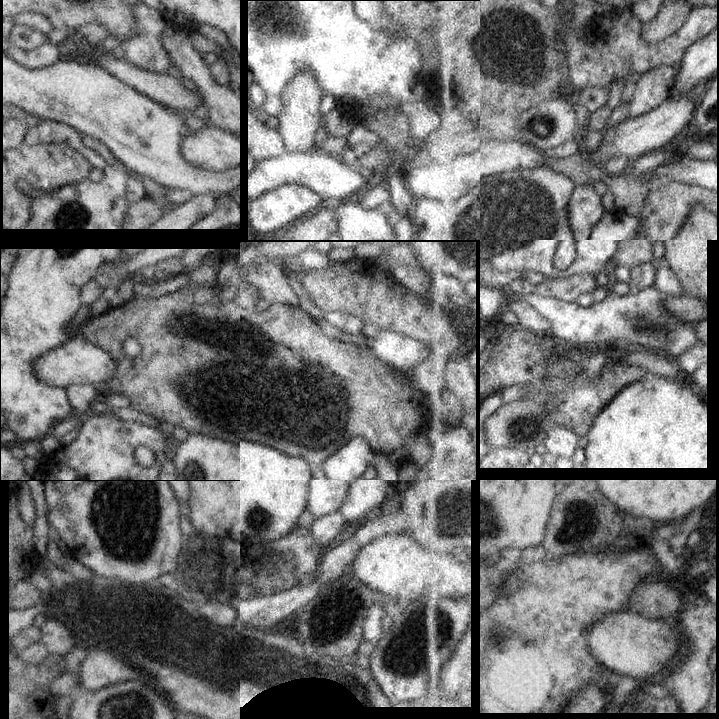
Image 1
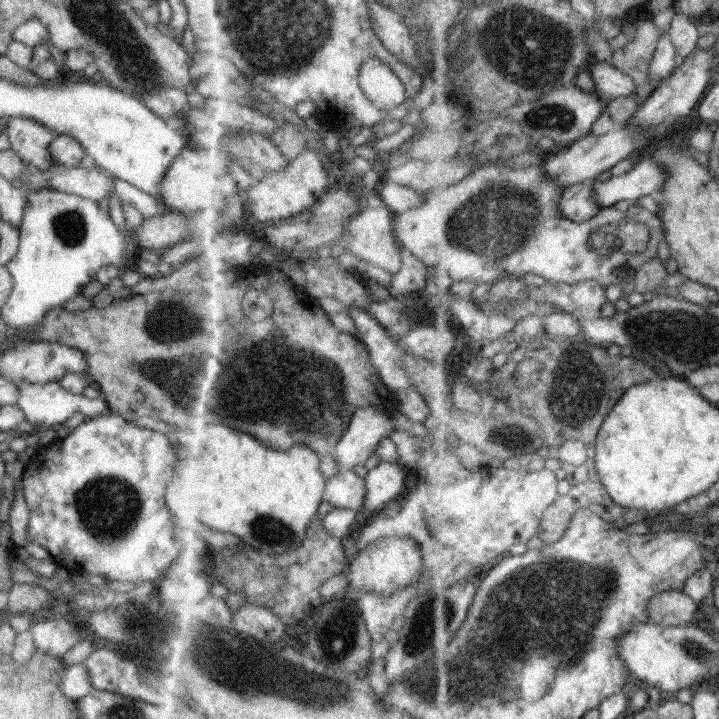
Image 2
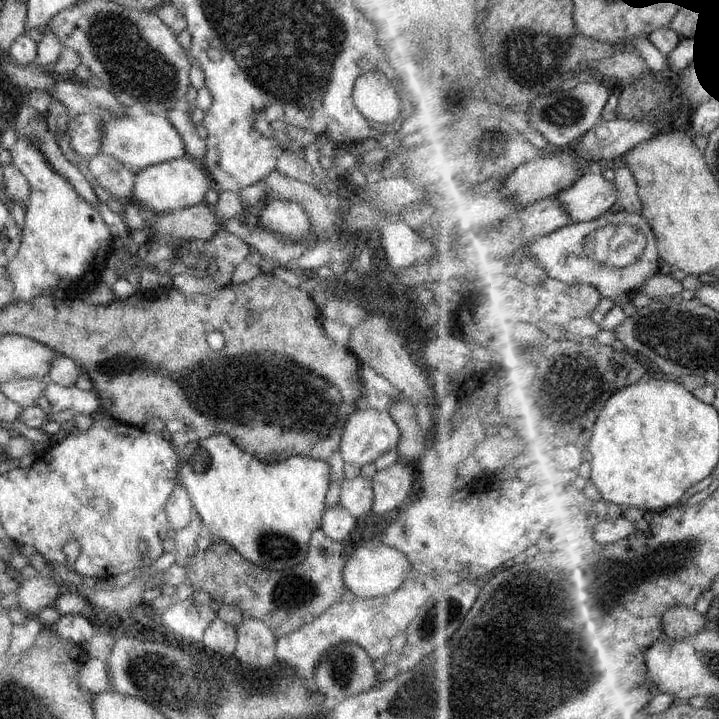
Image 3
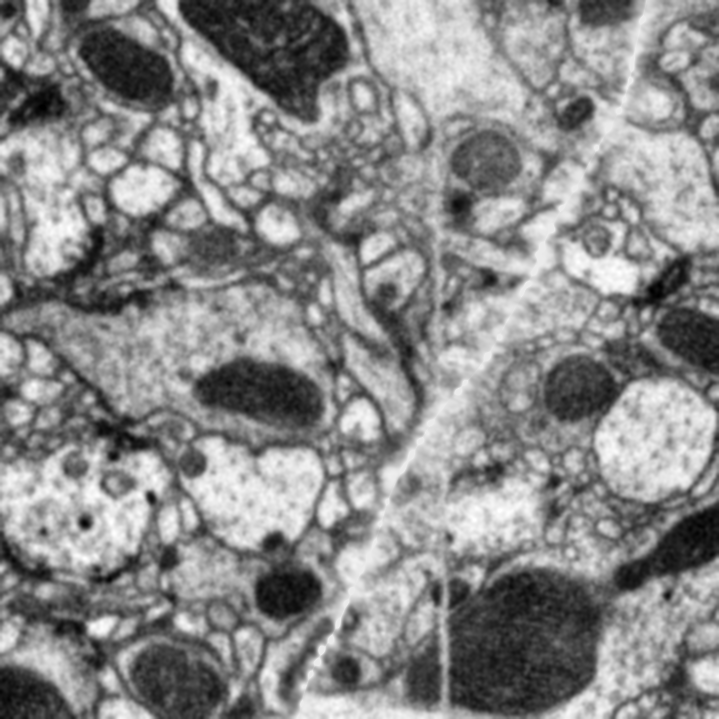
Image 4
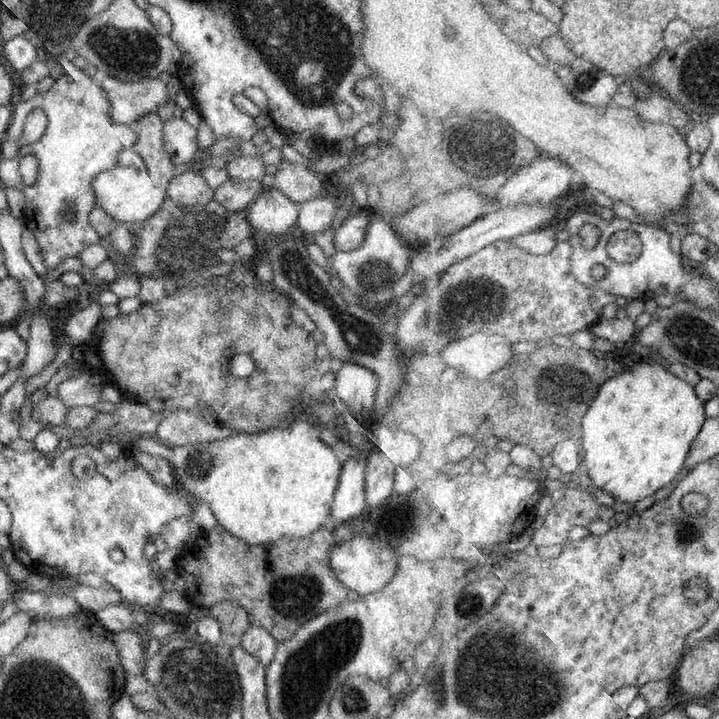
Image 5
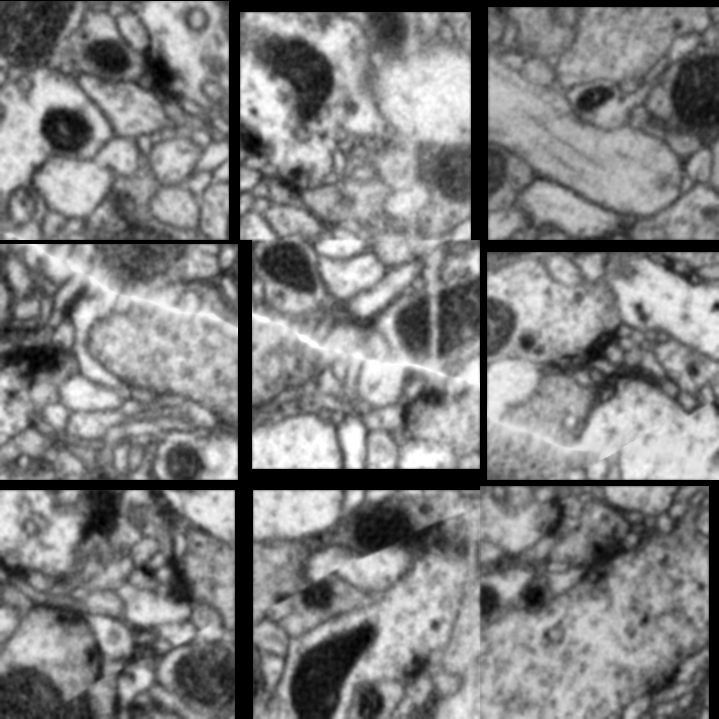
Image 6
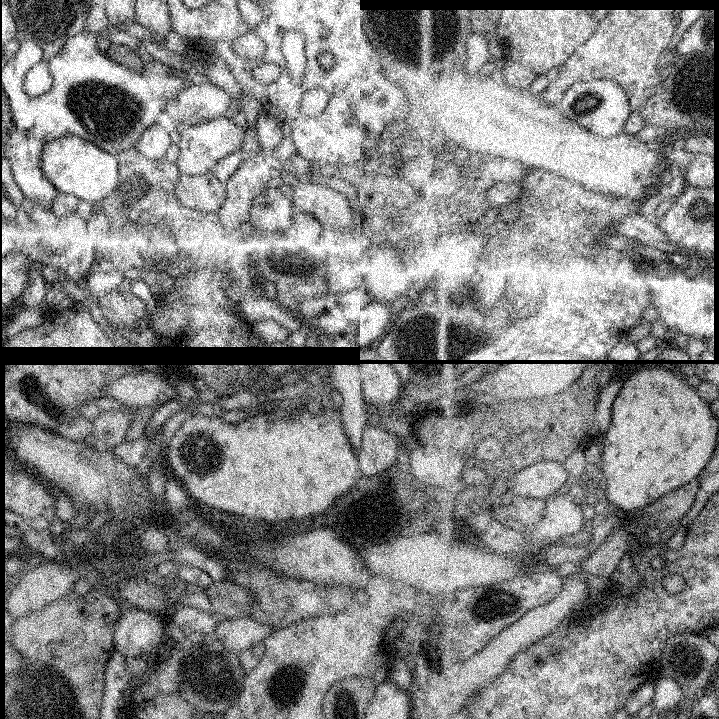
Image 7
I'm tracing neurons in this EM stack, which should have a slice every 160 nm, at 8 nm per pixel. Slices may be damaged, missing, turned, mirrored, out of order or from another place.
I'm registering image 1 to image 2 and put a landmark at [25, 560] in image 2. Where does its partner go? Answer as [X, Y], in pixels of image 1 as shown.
[34, 556]

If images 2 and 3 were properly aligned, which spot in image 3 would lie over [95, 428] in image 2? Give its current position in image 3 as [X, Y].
[97, 428]

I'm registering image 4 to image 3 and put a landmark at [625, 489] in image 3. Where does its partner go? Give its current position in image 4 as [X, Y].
[630, 488]

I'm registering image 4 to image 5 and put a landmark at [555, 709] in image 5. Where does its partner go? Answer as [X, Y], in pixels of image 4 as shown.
[549, 692]

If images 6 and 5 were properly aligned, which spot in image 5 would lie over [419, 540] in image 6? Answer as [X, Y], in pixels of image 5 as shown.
[396, 542]

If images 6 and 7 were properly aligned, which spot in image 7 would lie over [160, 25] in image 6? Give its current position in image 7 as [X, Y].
[185, 8]

